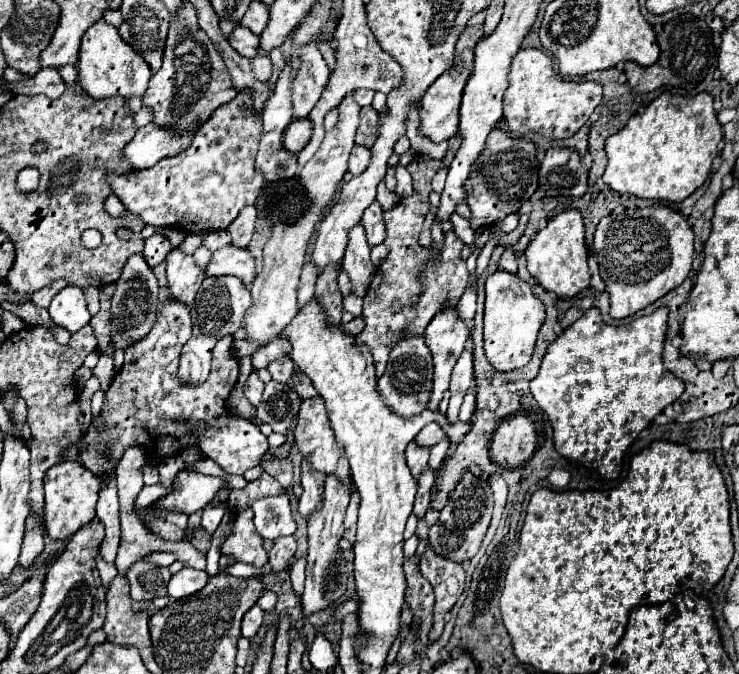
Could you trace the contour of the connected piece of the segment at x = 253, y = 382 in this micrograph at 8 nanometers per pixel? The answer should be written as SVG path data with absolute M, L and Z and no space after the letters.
M253 370L251 376L247 378L245 386L243 386L243 392L245 392L245 398L251 402L251 406L257 406L261 404L261 394L263 394L263 382L257 378L257 372Z

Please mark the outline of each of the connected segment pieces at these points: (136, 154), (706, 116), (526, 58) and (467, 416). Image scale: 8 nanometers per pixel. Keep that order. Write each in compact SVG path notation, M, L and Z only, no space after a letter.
M147 124L135 132L133 140L125 146L123 156L127 162L131 162L135 170L151 168L161 158L169 154L179 154L181 150L185 150L191 144L191 140L193 140L193 134L189 132L185 136L177 136L173 134L173 130Z
M701 92L693 98L659 94L643 114L629 122L605 142L609 164L603 182L619 192L651 200L681 202L693 194L709 176L723 138L721 124L713 110L713 96Z
M521 48L509 72L509 88L503 98L503 118L511 132L543 134L547 140L571 138L601 102L603 88L597 82L571 82L555 74L551 58L537 48Z
M471 388L471 390L465 394L465 400L463 400L463 404L461 404L459 420L469 422L469 420L471 420L471 416L473 416L473 412L475 412L475 390Z

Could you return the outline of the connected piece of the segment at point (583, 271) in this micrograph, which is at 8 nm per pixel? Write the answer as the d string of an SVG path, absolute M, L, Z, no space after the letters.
M571 208L557 214L553 220L547 222L543 230L537 232L535 240L527 246L527 270L531 276L545 288L555 292L557 296L571 298L589 286L591 274L587 266L587 244L585 244L585 228L581 212Z

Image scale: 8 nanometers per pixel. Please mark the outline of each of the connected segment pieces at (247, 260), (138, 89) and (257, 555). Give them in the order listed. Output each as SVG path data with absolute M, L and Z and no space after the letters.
M229 244L213 252L207 264L207 274L209 276L235 276L249 288L255 278L255 258L247 248L235 248Z
M97 20L85 34L79 50L79 62L77 62L77 84L95 100L105 98L133 98L141 96L147 90L147 82L151 78L149 66L137 58L137 52L121 40L115 26L107 24L105 20Z
M237 512L233 516L233 532L221 546L223 556L231 556L237 562L245 562L253 568L263 568L267 564L267 552L263 548L263 538L253 526L253 512Z

